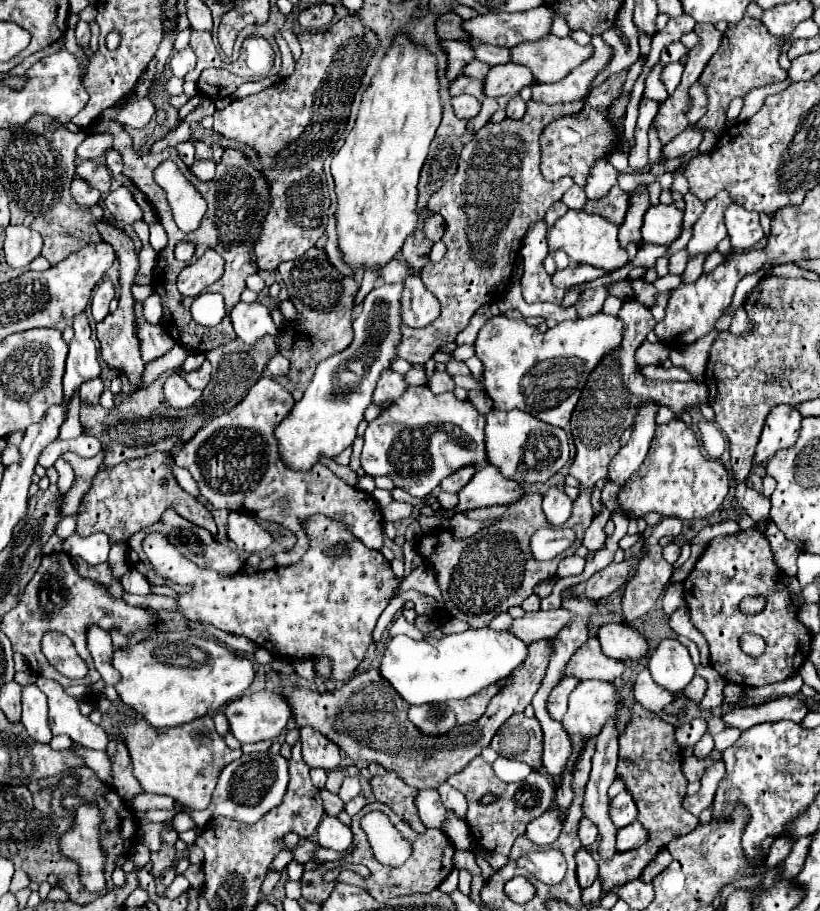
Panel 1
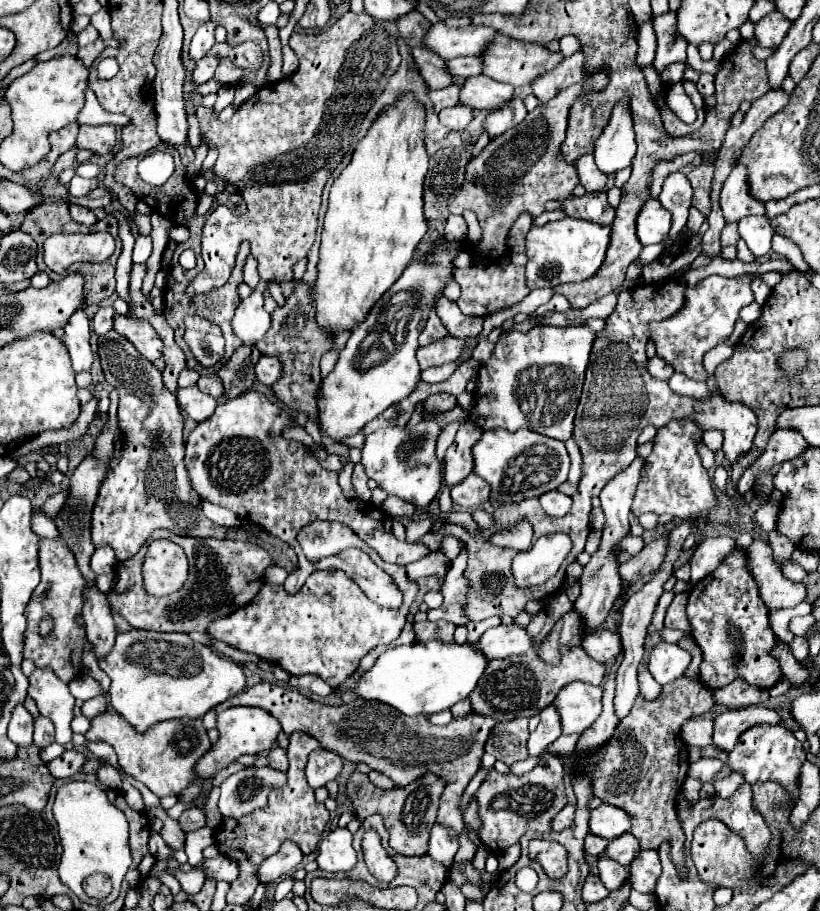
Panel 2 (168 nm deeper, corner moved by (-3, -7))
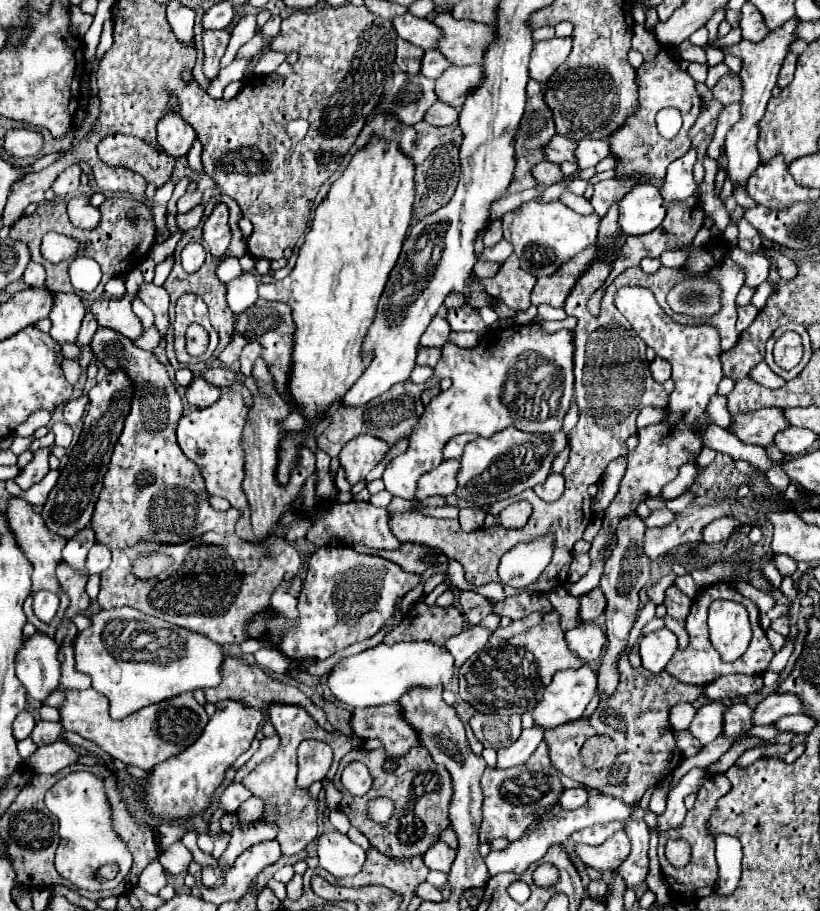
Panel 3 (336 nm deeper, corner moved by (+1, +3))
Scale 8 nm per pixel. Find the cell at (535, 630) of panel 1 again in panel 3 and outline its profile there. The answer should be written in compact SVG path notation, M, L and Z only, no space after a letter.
M470 625L460 635L450 637L450 641L446 641L446 649L452 653L456 667L460 667L468 657L478 653L480 649L484 649L490 635L492 635L492 631L488 627Z

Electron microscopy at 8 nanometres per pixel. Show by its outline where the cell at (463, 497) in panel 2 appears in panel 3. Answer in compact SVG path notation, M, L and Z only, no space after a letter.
M450 459L442 461L436 469L422 475L418 481L418 493L416 497L422 501L432 495L452 495L456 491L456 473L460 471L460 461Z

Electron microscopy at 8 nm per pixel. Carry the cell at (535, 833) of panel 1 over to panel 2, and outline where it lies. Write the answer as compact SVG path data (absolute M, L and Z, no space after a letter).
M566 805L566 807L556 815L556 819L552 821L552 831L562 831L562 829L570 827L572 821L574 821L574 811L576 811L576 805Z

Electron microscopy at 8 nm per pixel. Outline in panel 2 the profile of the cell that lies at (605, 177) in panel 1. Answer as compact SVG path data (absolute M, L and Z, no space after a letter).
M582 155L580 159L574 161L574 167L578 171L578 177L580 177L580 183L586 187L588 193L592 191L600 191L606 187L606 181L608 177L594 165L594 159L592 155Z

